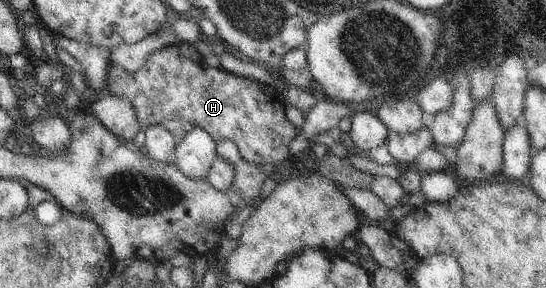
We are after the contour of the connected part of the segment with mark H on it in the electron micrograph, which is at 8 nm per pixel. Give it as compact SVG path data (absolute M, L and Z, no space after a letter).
M188 42L151 53L137 72L114 65L108 70L109 93L131 101L142 131L160 124L179 141L192 128L202 128L216 143L222 139L236 143L242 159L247 162L281 165L291 161L288 145L296 136L296 127L286 117L283 93L258 80L251 81L211 67Z

